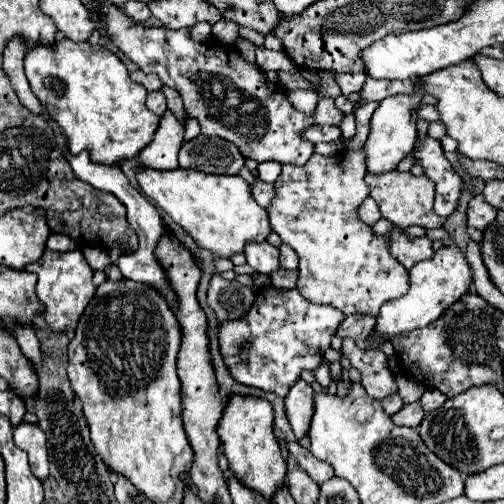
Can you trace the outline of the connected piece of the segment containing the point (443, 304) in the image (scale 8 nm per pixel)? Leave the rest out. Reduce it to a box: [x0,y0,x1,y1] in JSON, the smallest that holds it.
[366,246,472,348]

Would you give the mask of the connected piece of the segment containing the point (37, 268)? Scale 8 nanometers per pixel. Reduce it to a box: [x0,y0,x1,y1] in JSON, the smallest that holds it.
[26,250,96,332]

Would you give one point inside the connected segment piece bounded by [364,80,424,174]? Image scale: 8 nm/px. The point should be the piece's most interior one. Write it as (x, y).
(393, 134)

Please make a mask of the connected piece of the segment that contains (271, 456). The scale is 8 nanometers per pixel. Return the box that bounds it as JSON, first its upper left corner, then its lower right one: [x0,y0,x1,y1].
[216,394,286,498]

